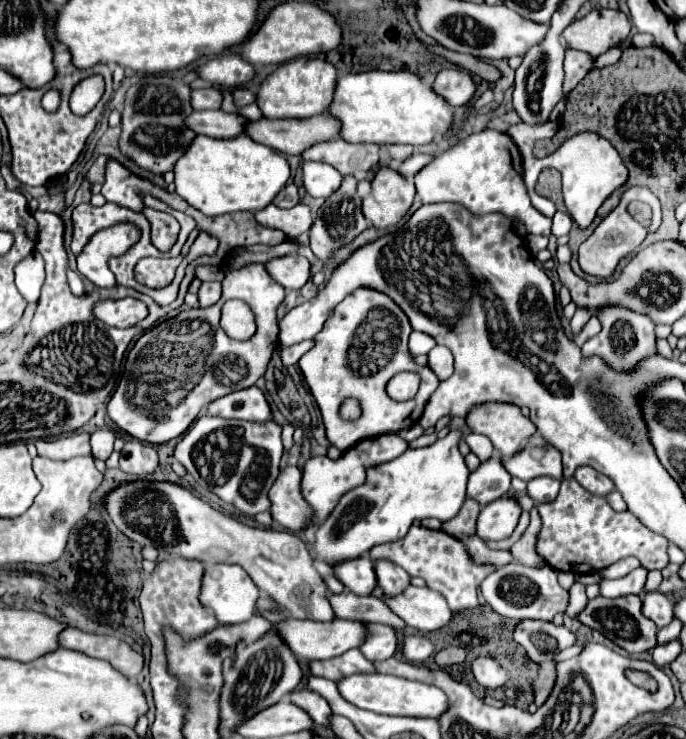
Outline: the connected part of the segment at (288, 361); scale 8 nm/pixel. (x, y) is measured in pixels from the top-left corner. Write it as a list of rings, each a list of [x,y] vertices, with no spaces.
[[[303,340],[303,342],[299,342],[299,344],[293,344],[293,346],[283,348],[283,352],[281,352],[281,360],[283,360],[283,364],[285,364],[285,366],[293,366],[293,364],[297,364],[299,358],[301,358],[307,350],[311,350],[313,346],[315,346],[315,340]]]

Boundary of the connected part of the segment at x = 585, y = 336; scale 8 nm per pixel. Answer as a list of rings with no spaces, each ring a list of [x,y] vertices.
[[[591,316],[591,320],[583,326],[583,330],[575,336],[575,342],[579,344],[579,346],[583,346],[589,338],[593,338],[593,336],[597,336],[601,332],[601,322],[595,318],[595,316]]]

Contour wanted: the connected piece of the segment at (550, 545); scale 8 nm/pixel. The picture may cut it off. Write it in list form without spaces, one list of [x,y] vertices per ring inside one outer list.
[[[575,478],[563,480],[557,500],[539,504],[539,514],[541,532],[537,536],[535,552],[555,570],[591,574],[615,564],[625,556],[635,556],[647,570],[663,570],[669,564],[669,542],[661,534],[651,532],[629,510],[615,512],[605,498],[593,496],[591,492],[581,488]]]

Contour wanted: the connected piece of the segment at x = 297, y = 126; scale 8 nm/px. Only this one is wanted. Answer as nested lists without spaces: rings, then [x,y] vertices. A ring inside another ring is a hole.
[[[319,114],[303,120],[261,118],[255,122],[247,120],[245,124],[247,136],[283,154],[301,154],[305,148],[313,146],[315,142],[325,142],[329,138],[335,138],[337,132],[339,124],[329,114]]]

